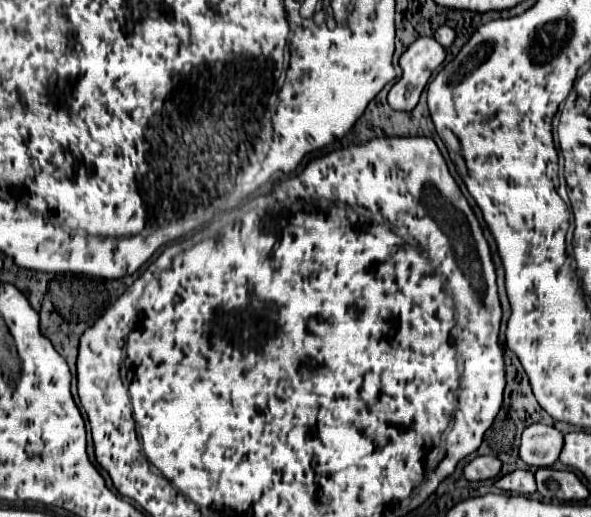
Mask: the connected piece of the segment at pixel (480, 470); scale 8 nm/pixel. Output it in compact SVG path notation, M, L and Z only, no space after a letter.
M475 457L473 461L469 461L463 469L465 477L469 481L479 481L479 479L489 479L489 477L497 477L501 471L501 461L497 457Z

